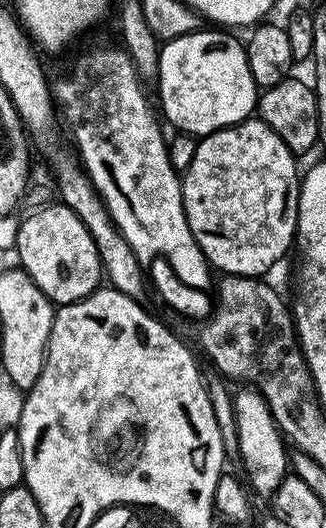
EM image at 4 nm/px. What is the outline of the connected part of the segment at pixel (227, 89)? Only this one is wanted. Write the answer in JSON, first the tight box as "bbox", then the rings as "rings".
{"bbox":[157,28,259,136],"rings":[[[202,28],[194,34],[179,36],[160,47],[161,55],[157,61],[157,94],[161,97],[159,110],[164,121],[174,127],[174,131],[194,136],[214,134],[225,126],[234,126],[245,121],[256,111],[259,88],[251,76],[251,64],[247,64],[245,42],[237,39],[233,32],[221,28]]]}

